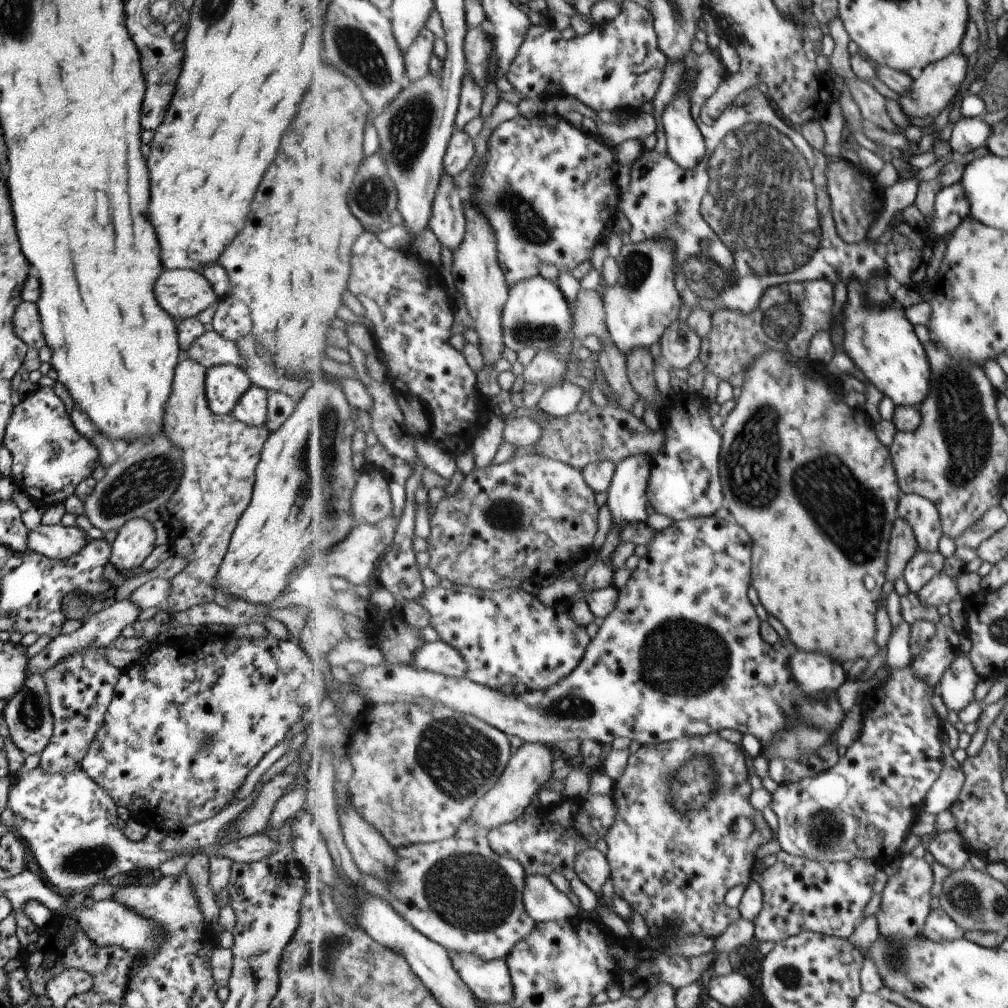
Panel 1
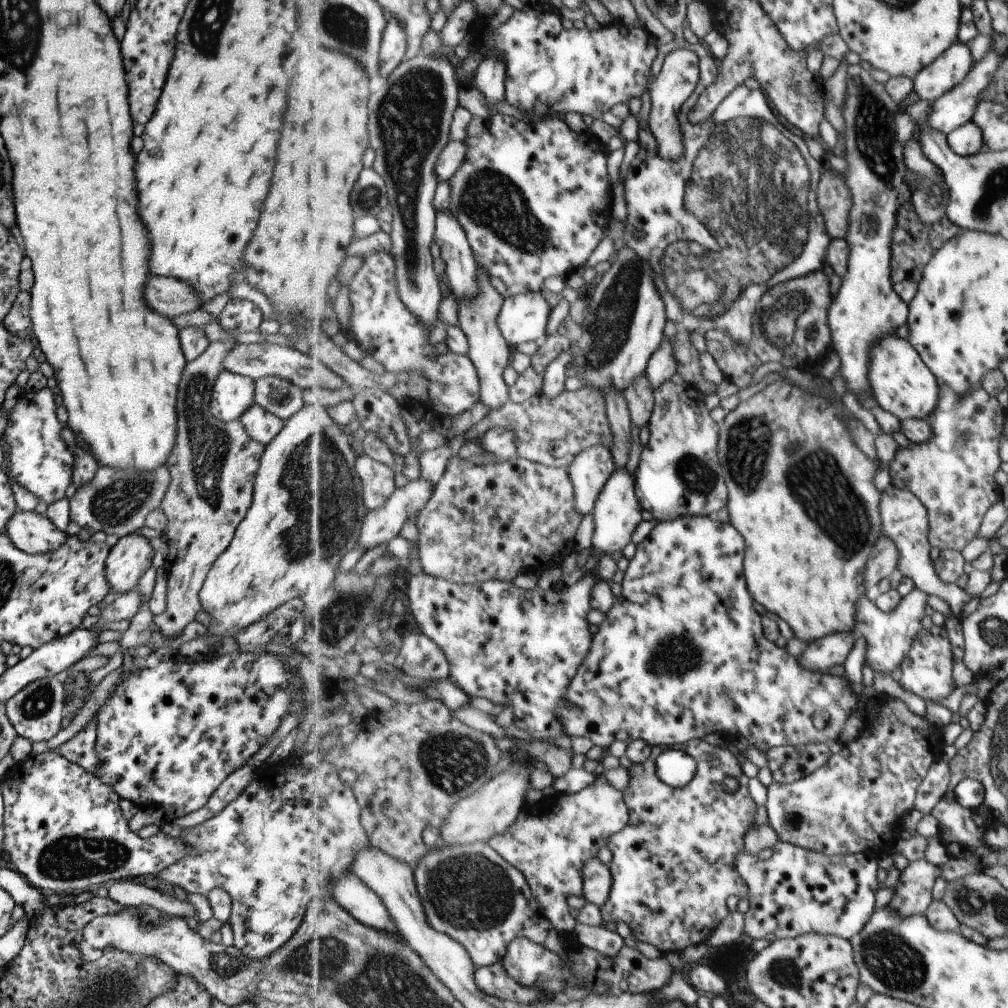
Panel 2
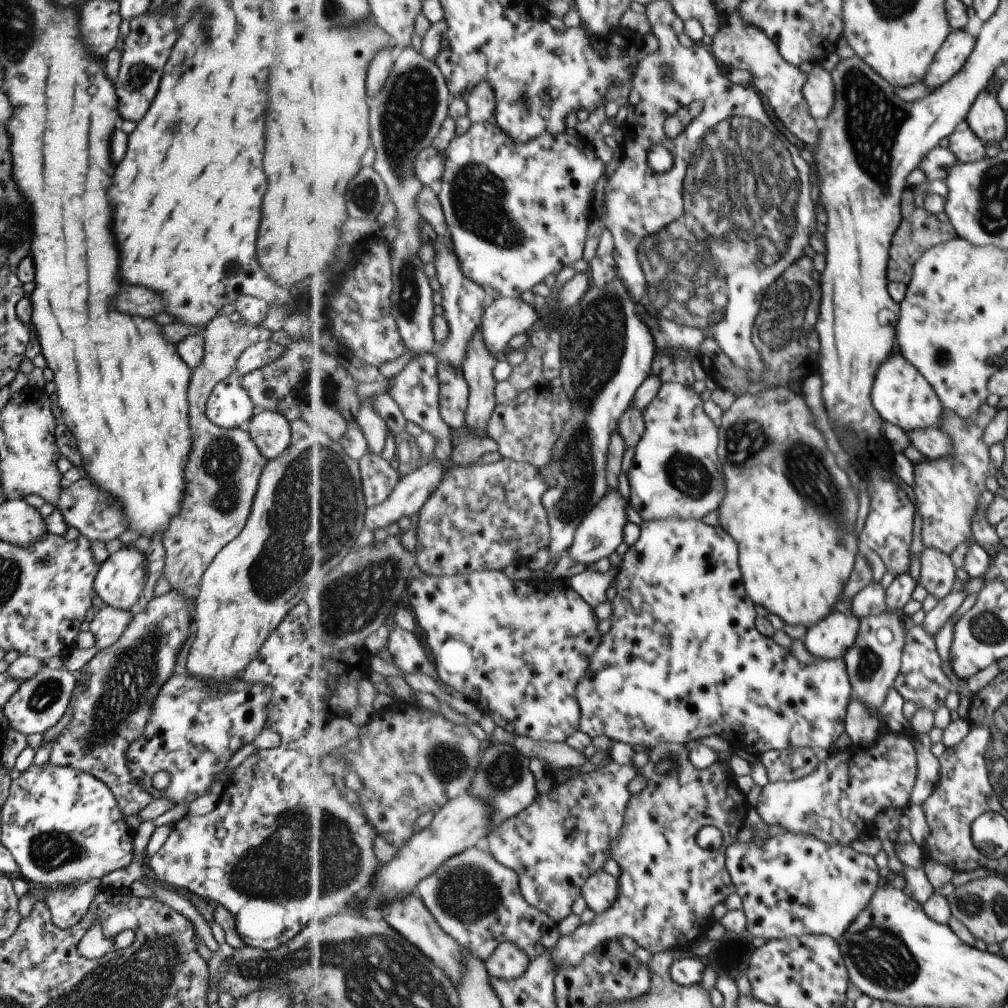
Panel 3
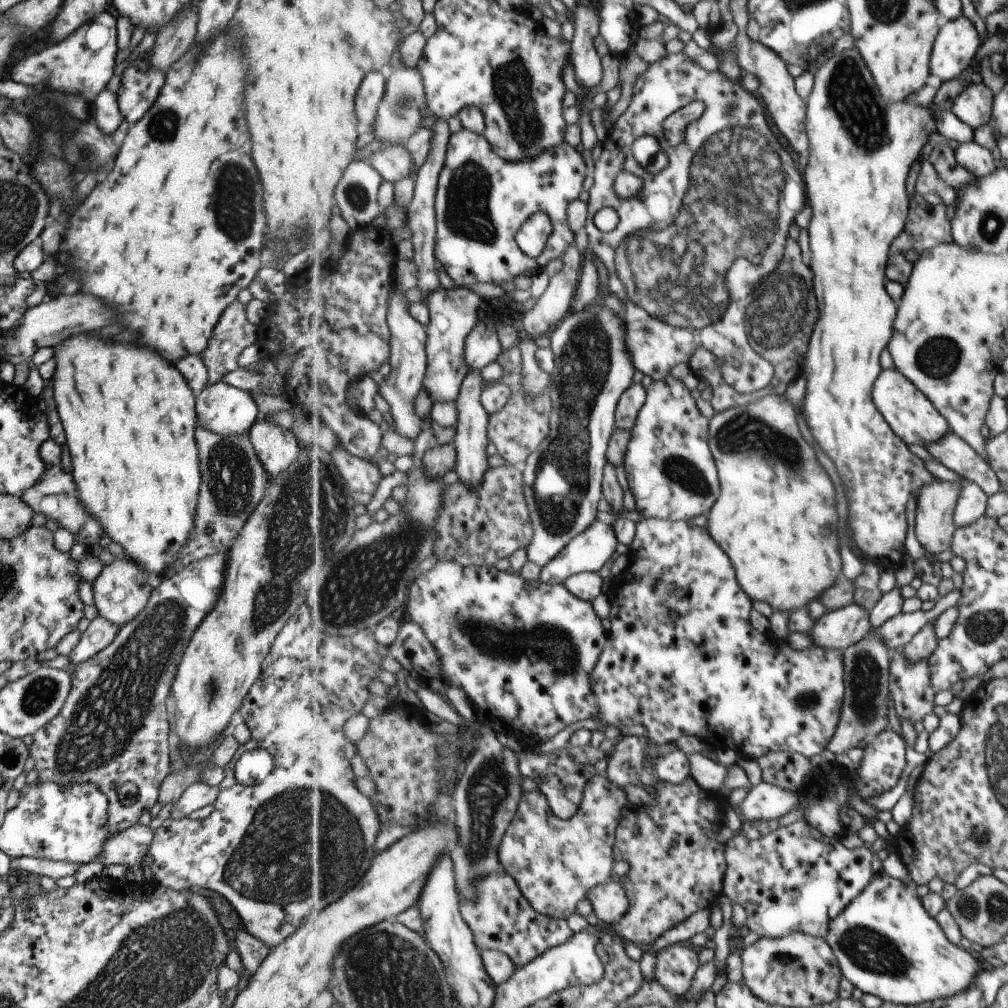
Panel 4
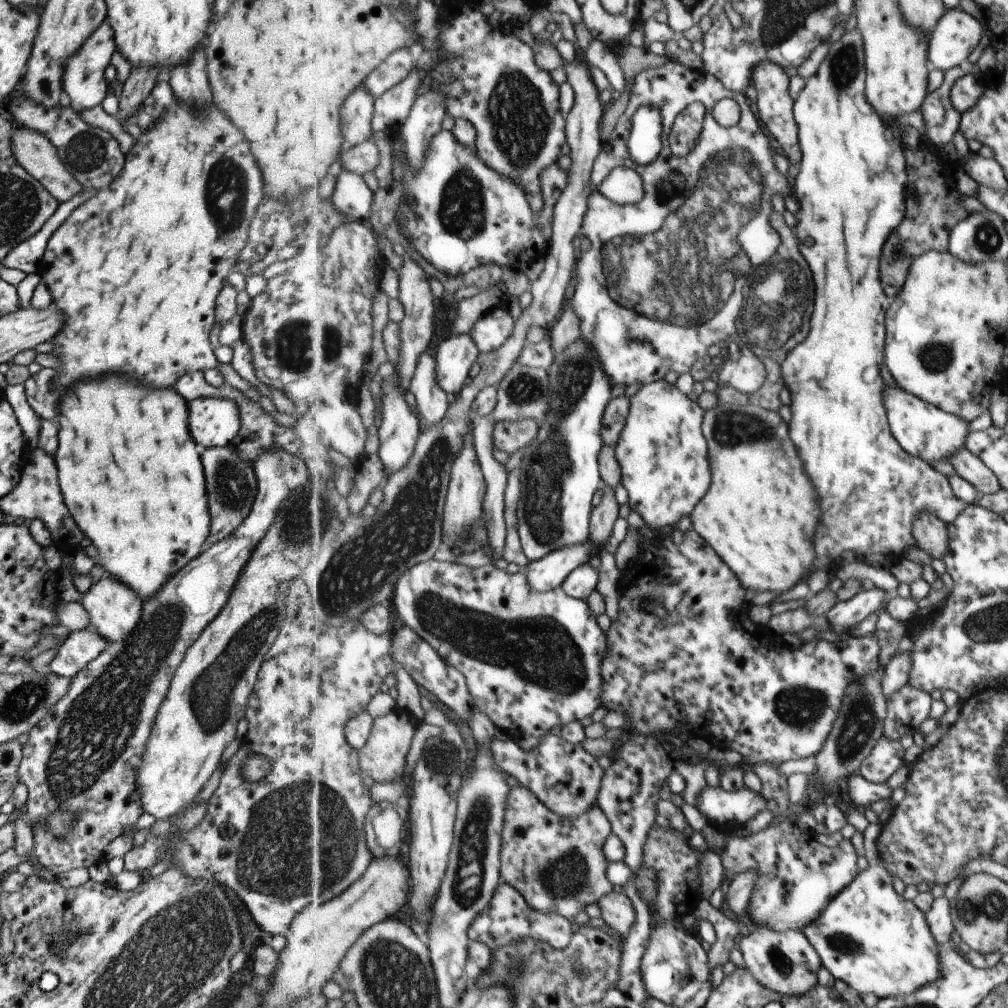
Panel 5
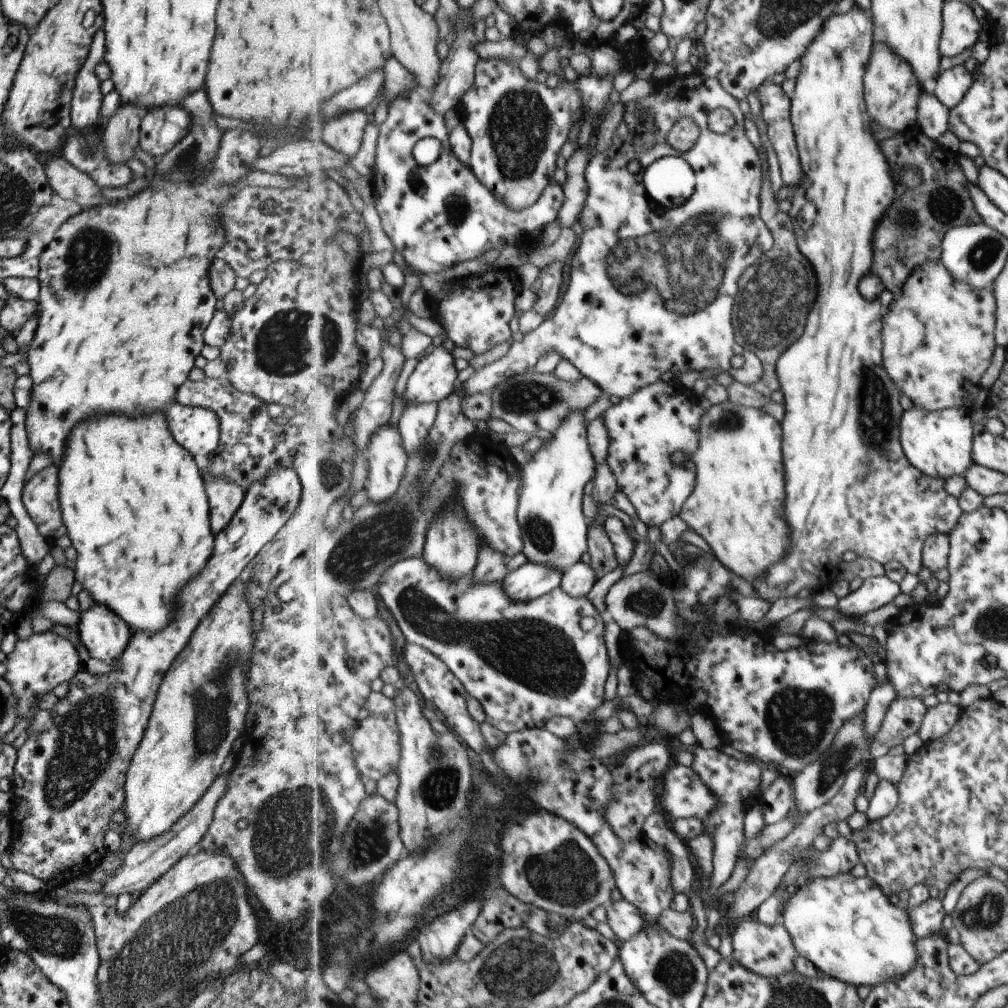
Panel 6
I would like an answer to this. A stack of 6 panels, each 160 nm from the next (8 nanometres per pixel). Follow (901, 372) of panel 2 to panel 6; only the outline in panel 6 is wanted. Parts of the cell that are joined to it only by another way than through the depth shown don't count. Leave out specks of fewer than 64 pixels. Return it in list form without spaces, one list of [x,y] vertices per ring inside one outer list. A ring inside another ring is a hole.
[[[915,404],[904,411],[901,422],[901,442],[911,464],[929,476],[943,477],[945,480],[953,475],[965,475],[966,470],[974,462],[974,423],[971,422],[969,415],[970,412],[963,408],[928,411],[925,407]]]

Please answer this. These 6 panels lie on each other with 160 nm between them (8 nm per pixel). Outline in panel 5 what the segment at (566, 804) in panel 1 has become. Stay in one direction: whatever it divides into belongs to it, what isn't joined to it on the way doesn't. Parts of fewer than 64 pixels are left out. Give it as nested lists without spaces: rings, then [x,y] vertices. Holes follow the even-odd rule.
[[[520,785],[510,792],[503,828],[500,854],[503,882],[514,886],[534,909],[573,920],[589,904],[594,902],[599,905],[601,900],[613,890],[613,884],[607,878],[611,862],[606,857],[605,849],[613,829],[611,821],[598,802],[583,814],[562,817],[543,804],[529,787]]]

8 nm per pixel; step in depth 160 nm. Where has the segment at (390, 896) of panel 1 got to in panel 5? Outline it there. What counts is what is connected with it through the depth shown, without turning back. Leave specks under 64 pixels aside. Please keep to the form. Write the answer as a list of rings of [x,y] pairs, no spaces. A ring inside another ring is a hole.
[[[501,882],[491,902],[473,921],[468,933],[471,942],[488,944],[494,951],[515,945],[526,938],[543,941],[556,949],[566,949],[571,944],[575,929],[572,920],[558,914],[545,914],[534,909],[514,886]]]

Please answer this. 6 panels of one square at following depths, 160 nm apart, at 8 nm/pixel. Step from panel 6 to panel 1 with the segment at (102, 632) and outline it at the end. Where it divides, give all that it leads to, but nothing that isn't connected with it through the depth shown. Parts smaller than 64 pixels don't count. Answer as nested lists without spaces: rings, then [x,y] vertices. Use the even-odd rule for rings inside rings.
[[[145,518],[128,520],[116,532],[108,561],[121,574],[140,566],[155,547],[155,532]]]

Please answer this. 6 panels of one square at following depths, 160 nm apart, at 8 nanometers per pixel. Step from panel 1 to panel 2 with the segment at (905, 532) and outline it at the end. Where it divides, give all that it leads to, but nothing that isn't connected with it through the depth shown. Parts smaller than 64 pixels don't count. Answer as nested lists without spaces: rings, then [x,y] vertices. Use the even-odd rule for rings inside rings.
[[[883,535],[874,546],[866,568],[866,588],[877,586],[898,570],[900,552],[892,538]]]

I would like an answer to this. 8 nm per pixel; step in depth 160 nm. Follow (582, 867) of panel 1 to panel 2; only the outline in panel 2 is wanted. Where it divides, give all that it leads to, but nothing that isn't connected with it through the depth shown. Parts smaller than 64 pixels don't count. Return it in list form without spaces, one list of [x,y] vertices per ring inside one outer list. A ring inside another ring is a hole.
[[[597,856],[586,864],[583,874],[585,900],[601,908],[610,899],[610,892],[614,886],[610,866]]]

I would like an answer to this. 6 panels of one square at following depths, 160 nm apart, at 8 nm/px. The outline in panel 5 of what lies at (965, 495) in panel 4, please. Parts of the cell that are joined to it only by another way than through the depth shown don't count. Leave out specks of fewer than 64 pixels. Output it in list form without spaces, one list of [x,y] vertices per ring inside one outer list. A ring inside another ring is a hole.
[[[859,30],[843,34],[841,38],[832,44],[829,48],[827,57],[820,64],[818,71],[808,78],[807,84],[801,92],[801,96],[794,104],[794,117],[800,128],[800,145],[803,151],[802,161],[800,162],[800,172],[795,178],[794,193],[801,203],[801,210],[795,215],[796,227],[795,232],[798,239],[801,240],[799,248],[803,252],[803,256],[807,258],[807,262],[811,264],[813,272],[815,272],[815,282],[817,282],[817,300],[815,300],[815,312],[813,312],[813,322],[811,322],[811,336],[799,344],[799,348],[795,348],[795,352],[791,352],[791,356],[786,358],[787,364],[782,366],[782,373],[787,380],[787,386],[793,392],[793,422],[791,422],[791,438],[795,440],[801,458],[805,460],[807,472],[811,476],[811,480],[815,482],[815,488],[819,492],[819,502],[823,508],[823,524],[819,526],[819,532],[815,534],[815,548],[817,548],[817,558],[812,572],[817,568],[829,568],[837,558],[843,556],[843,552],[852,550],[857,559],[869,554],[885,554],[885,556],[901,556],[903,552],[907,552],[913,542],[914,537],[914,520],[922,515],[923,511],[935,513],[943,522],[948,524],[954,523],[958,516],[969,506],[968,502],[957,498],[953,494],[950,478],[939,472],[935,467],[931,466],[926,460],[912,455],[902,447],[902,444],[895,438],[891,430],[890,420],[888,419],[887,409],[885,406],[885,388],[881,376],[881,364],[883,364],[883,356],[885,356],[885,316],[891,308],[889,298],[885,296],[883,284],[881,284],[881,276],[879,276],[879,266],[881,266],[881,254],[883,254],[883,246],[889,240],[889,234],[893,230],[899,228],[906,219],[907,214],[907,197],[906,188],[908,185],[907,161],[905,148],[903,144],[903,127],[896,127],[890,124],[887,120],[893,117],[883,116],[870,103],[866,93],[866,80],[868,70],[866,64],[866,48],[864,38]]]

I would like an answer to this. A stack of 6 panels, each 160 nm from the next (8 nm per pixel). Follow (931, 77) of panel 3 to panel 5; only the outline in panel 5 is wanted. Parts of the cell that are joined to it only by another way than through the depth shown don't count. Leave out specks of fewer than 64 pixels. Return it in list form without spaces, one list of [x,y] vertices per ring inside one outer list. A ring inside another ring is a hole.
[[[960,7],[947,9],[931,34],[929,59],[944,72],[963,64],[981,38],[981,24]]]

